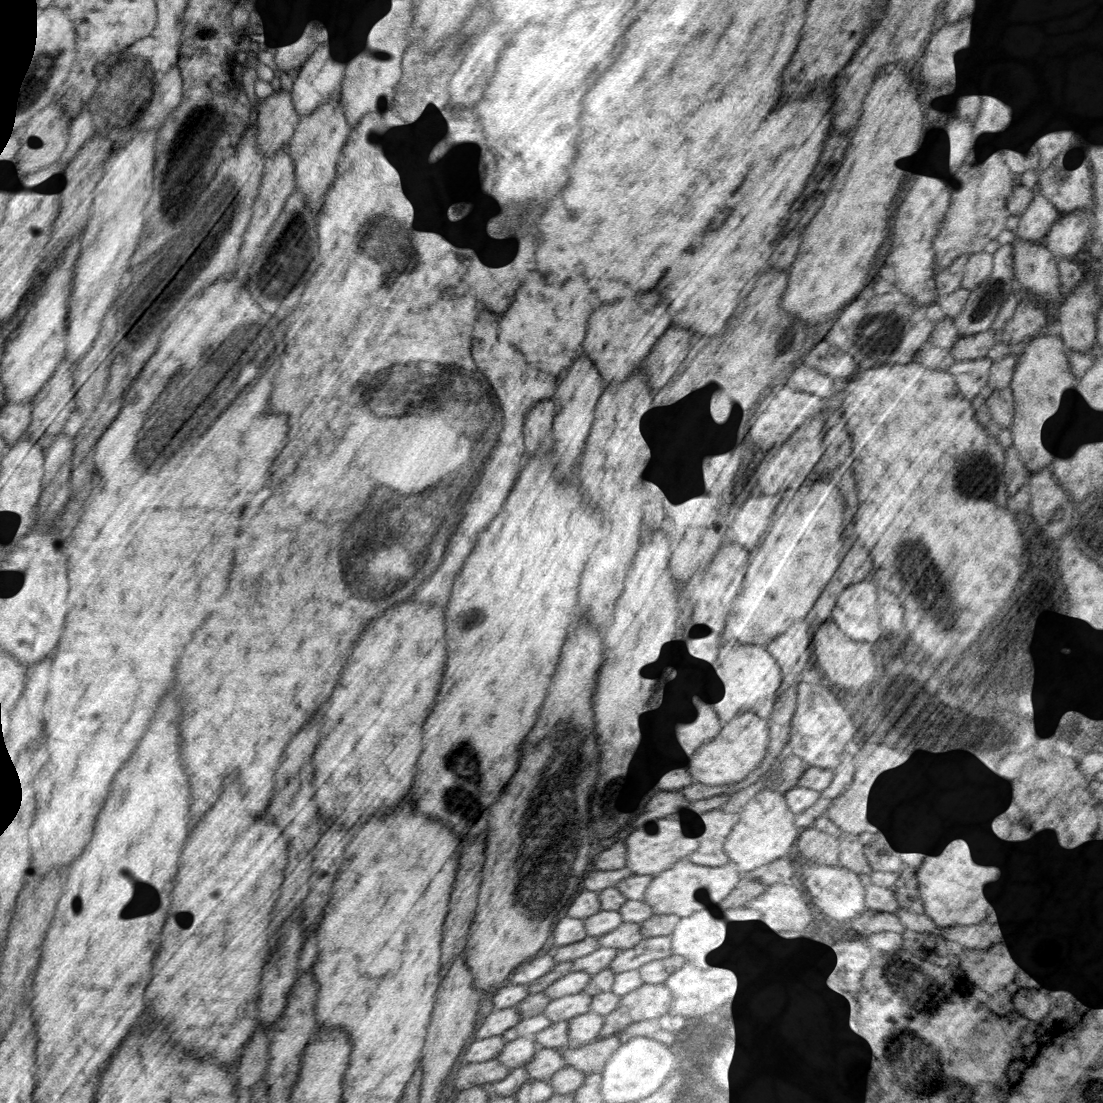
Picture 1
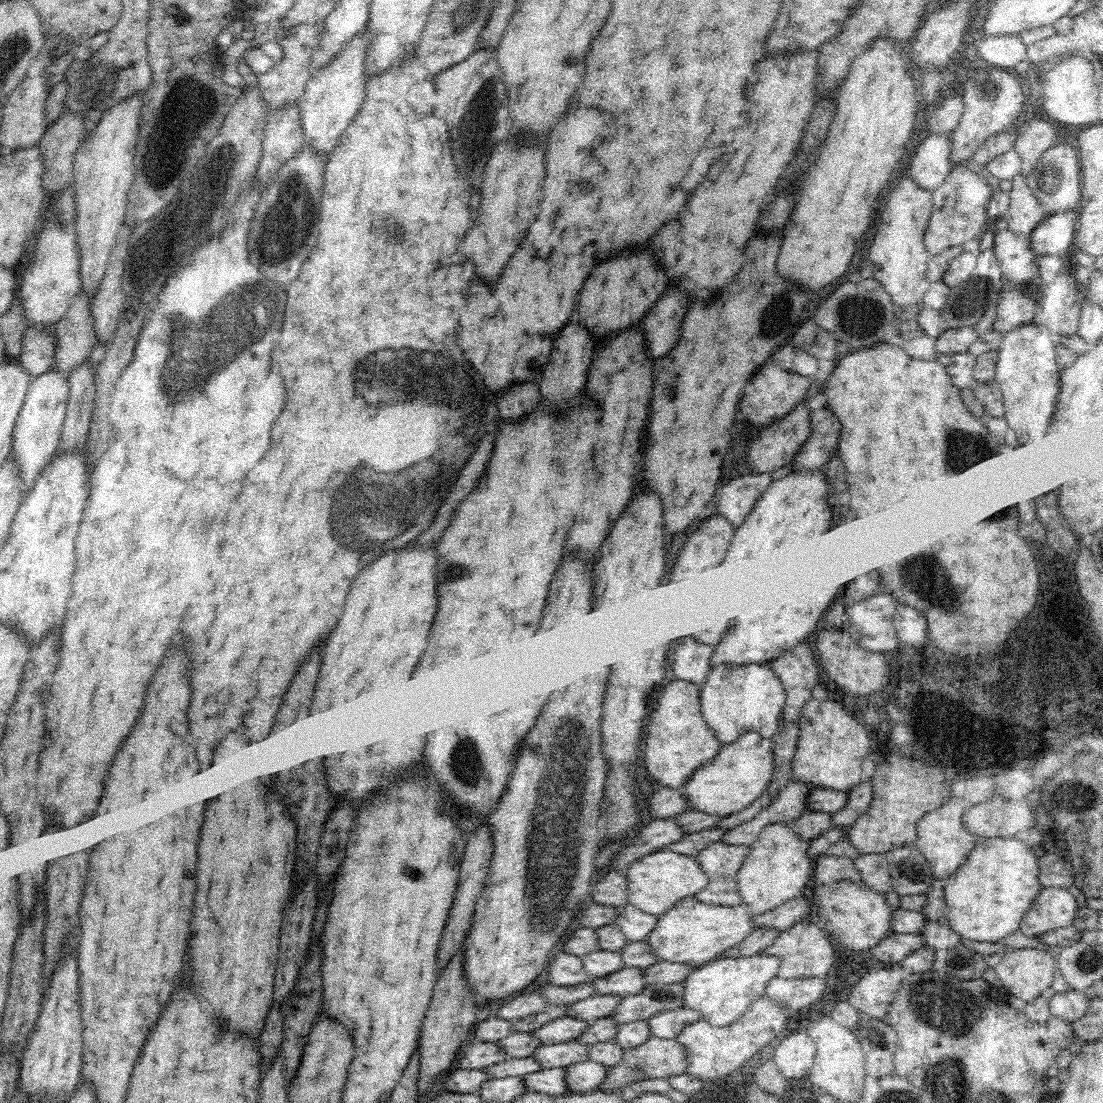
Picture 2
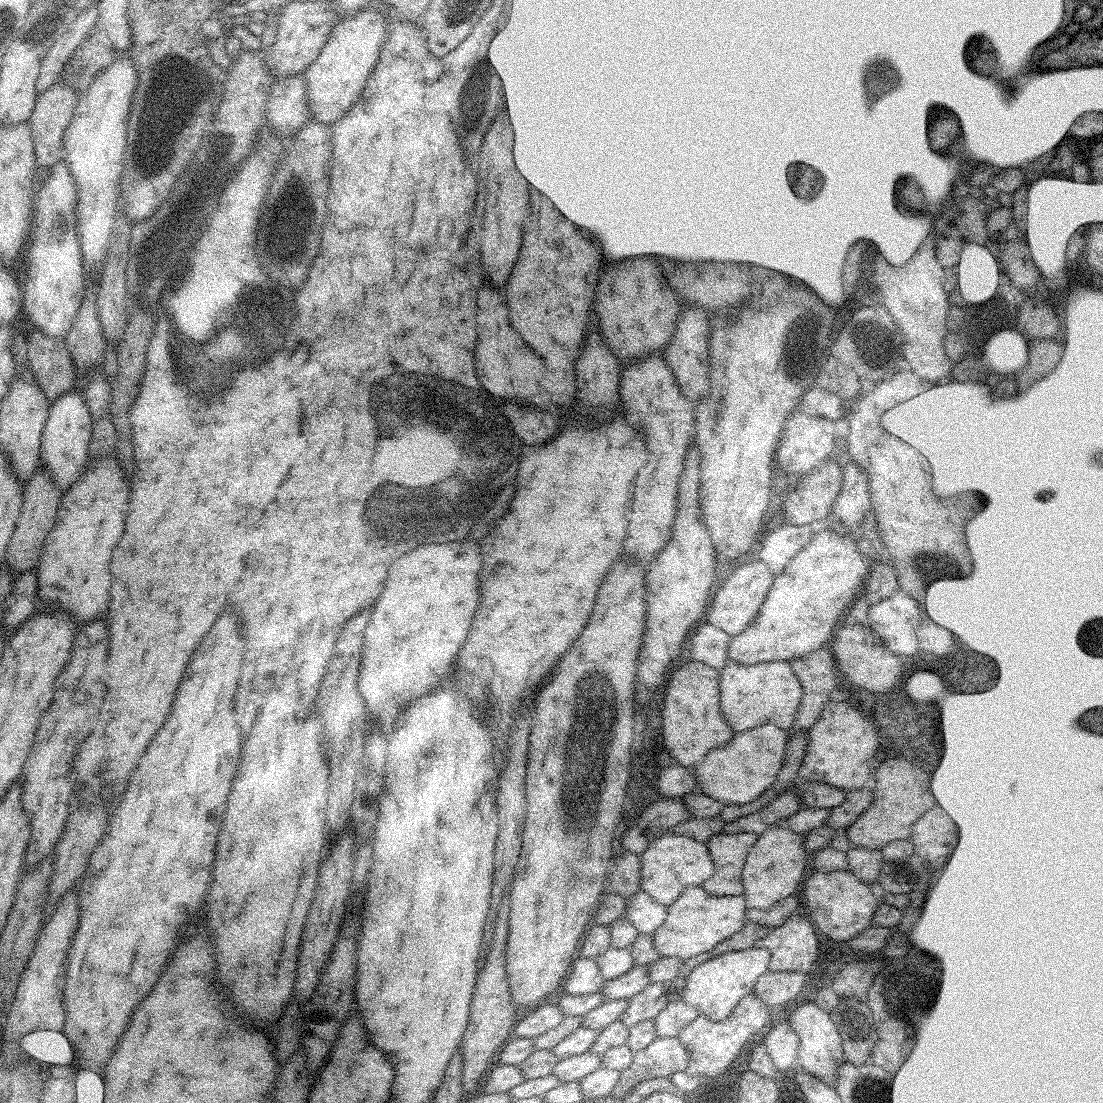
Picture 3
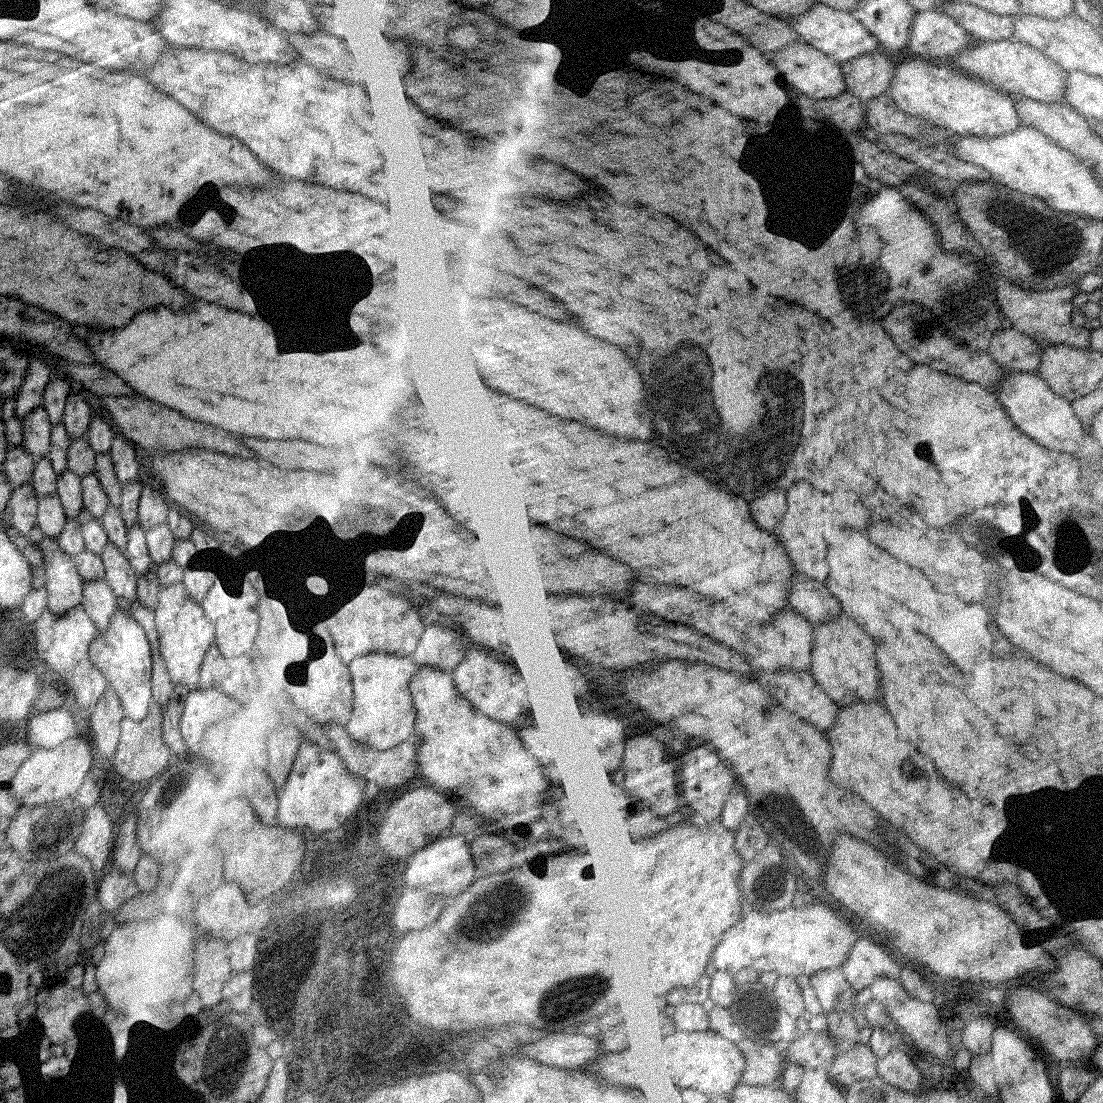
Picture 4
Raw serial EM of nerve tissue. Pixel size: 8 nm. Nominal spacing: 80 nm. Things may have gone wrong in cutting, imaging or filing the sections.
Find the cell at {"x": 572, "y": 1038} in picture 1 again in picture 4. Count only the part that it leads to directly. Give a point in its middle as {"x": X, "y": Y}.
{"x": 51, "y": 518}

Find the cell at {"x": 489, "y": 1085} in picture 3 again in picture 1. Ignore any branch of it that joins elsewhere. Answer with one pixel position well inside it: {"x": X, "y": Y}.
{"x": 497, "y": 1023}

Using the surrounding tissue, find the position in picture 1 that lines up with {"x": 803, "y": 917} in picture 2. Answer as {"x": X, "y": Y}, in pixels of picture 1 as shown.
{"x": 778, "y": 879}

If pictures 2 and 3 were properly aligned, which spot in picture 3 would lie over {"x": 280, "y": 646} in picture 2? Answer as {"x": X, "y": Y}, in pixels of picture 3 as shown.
{"x": 318, "y": 634}

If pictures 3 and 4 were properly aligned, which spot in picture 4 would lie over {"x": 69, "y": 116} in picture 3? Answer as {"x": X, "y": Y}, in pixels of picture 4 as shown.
{"x": 1045, "y": 135}

